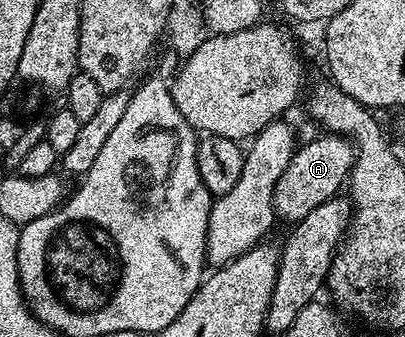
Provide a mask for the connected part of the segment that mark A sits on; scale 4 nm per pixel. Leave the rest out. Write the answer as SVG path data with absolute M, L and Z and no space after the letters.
M339 133L320 135L313 141L299 146L292 154L286 171L282 171L282 179L278 179L272 208L275 216L287 223L295 223L310 215L314 207L326 203L337 196L345 188L348 177L352 174L352 164L356 162L356 146L347 137Z

